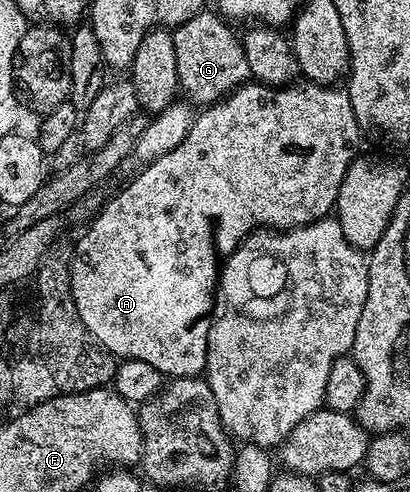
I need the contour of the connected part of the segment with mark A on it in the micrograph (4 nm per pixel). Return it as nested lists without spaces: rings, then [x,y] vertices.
[[[248,80],[220,102],[200,109],[185,140],[181,140],[181,144],[177,144],[173,152],[165,152],[165,156],[161,156],[156,162],[146,163],[140,169],[143,171],[92,220],[91,227],[80,236],[79,243],[74,243],[71,287],[77,316],[81,316],[81,324],[85,324],[96,342],[115,355],[116,359],[145,360],[145,364],[153,364],[153,368],[160,370],[168,379],[202,375],[207,369],[207,333],[211,331],[212,323],[209,315],[213,310],[213,295],[217,290],[221,269],[221,254],[219,258],[215,251],[215,238],[227,238],[228,247],[234,248],[256,228],[292,230],[294,226],[304,226],[316,222],[318,218],[326,218],[336,209],[338,190],[345,179],[346,170],[357,154],[355,145],[361,142],[361,131],[353,116],[353,104],[346,89],[336,88],[334,85],[319,86],[316,82],[308,81],[304,81],[303,86],[299,85],[264,86],[261,82]]]

